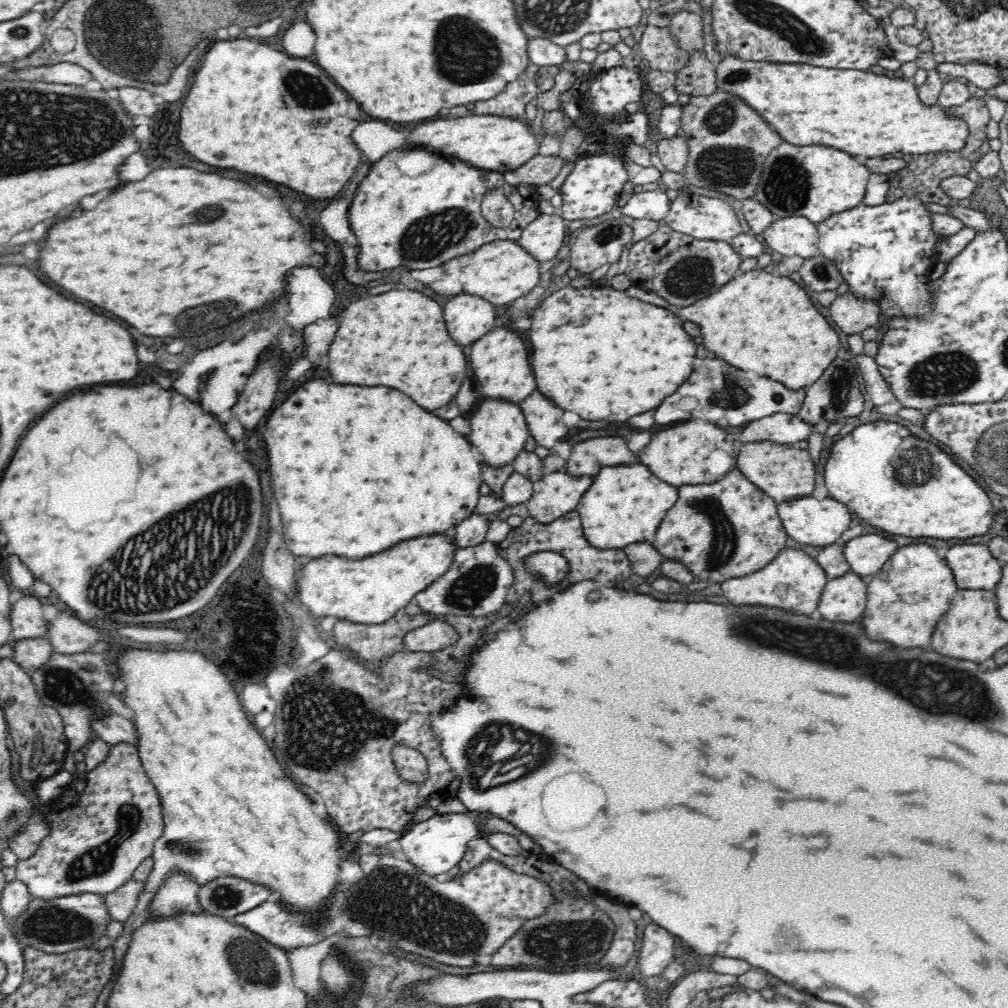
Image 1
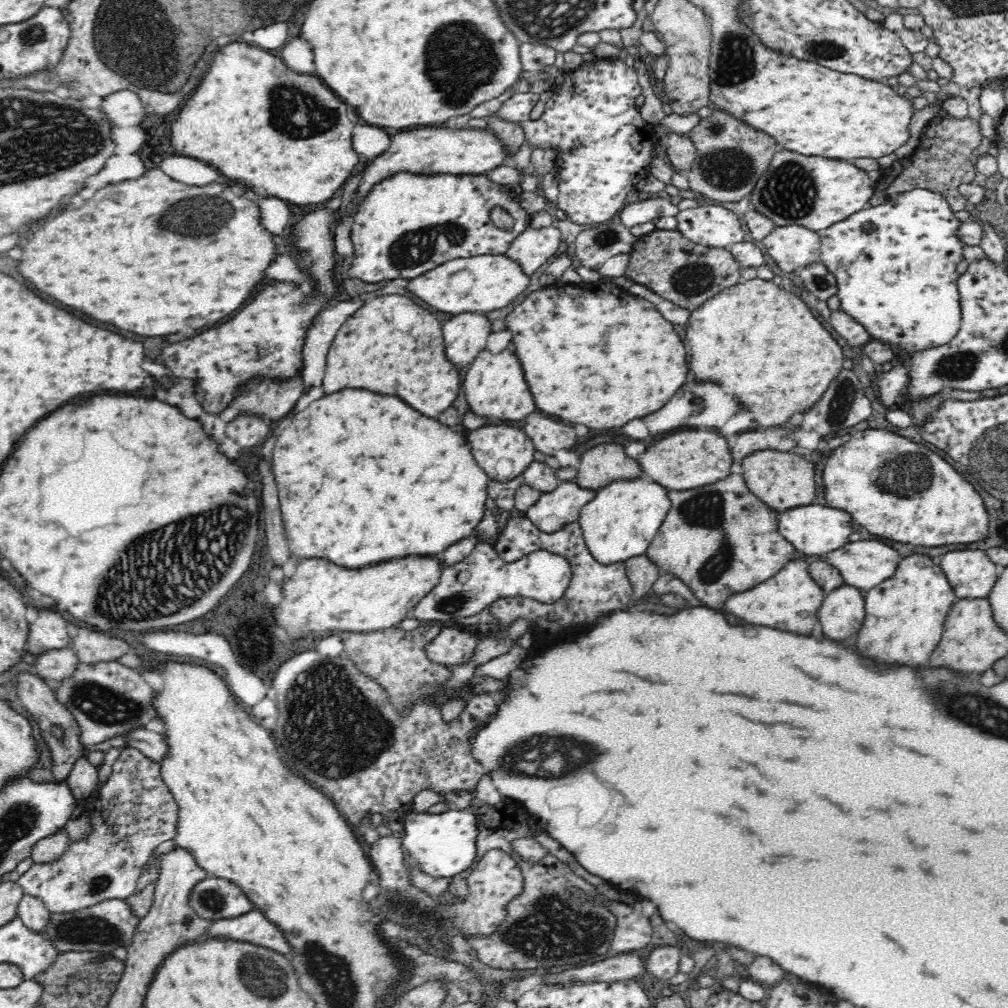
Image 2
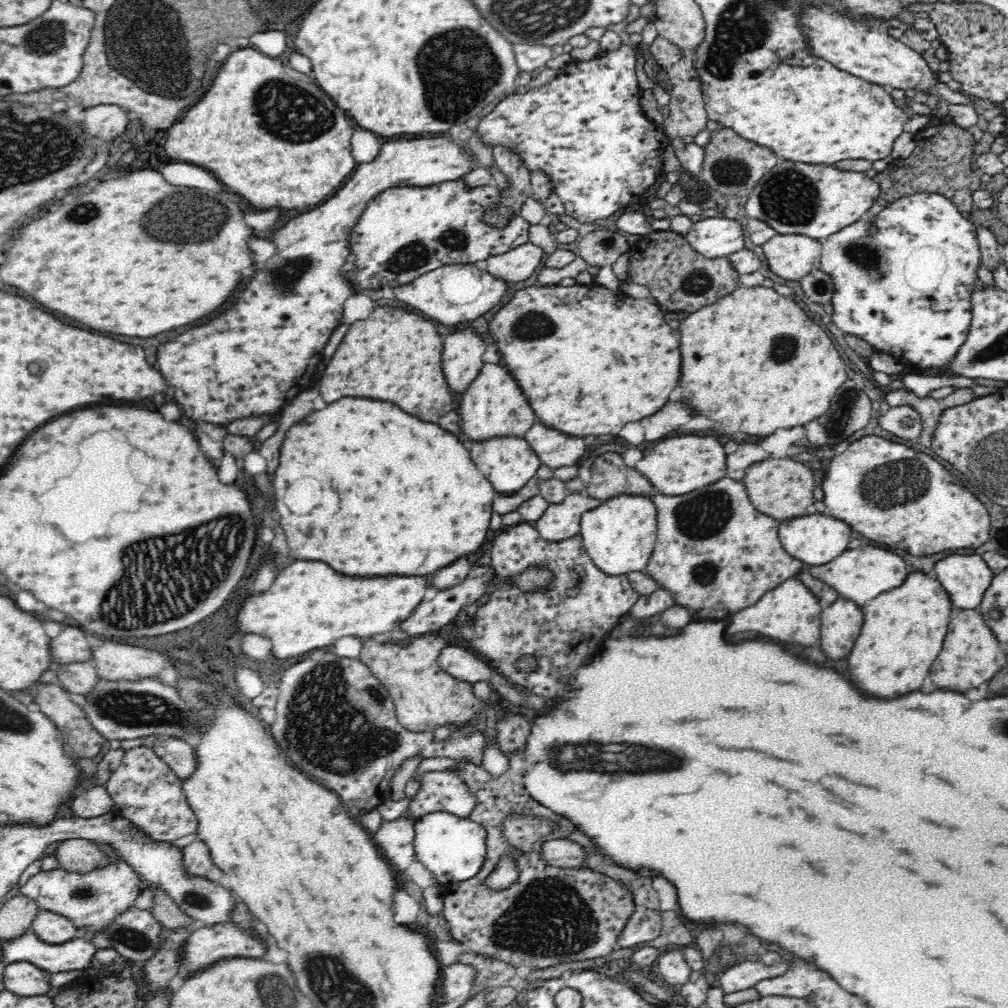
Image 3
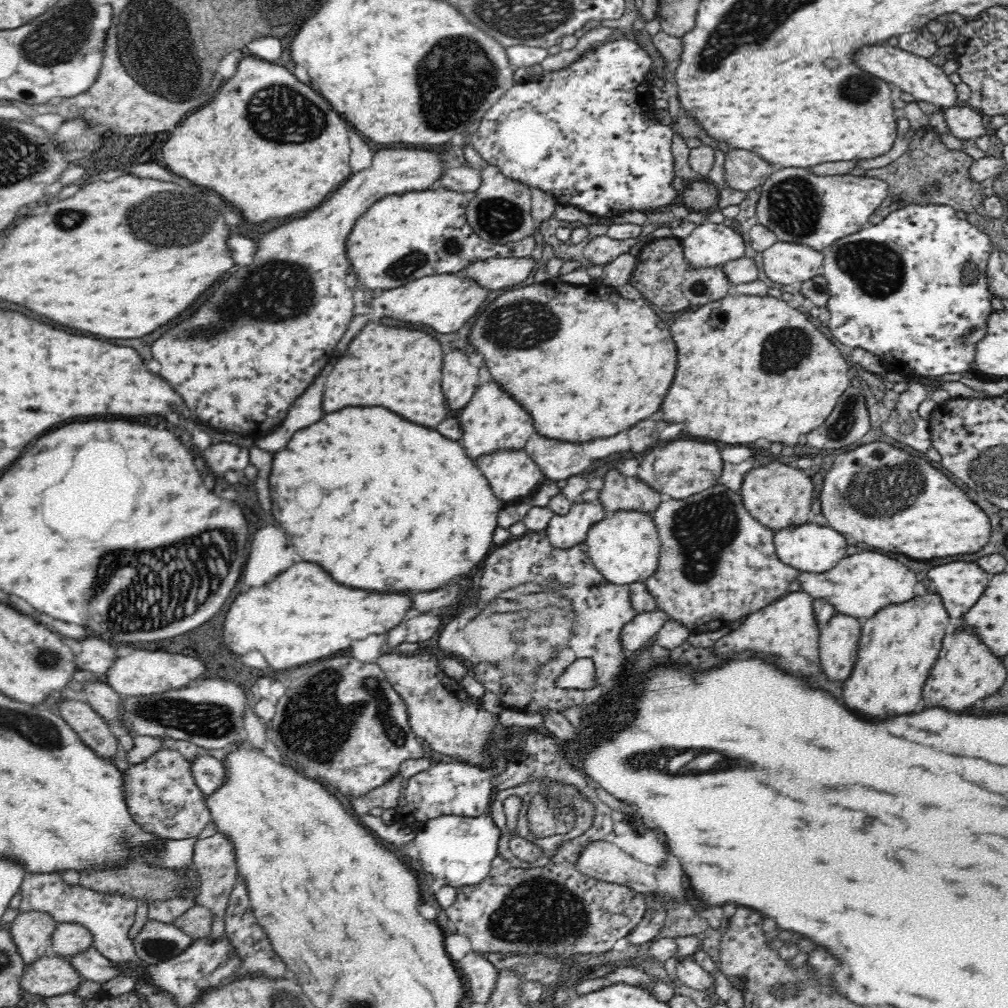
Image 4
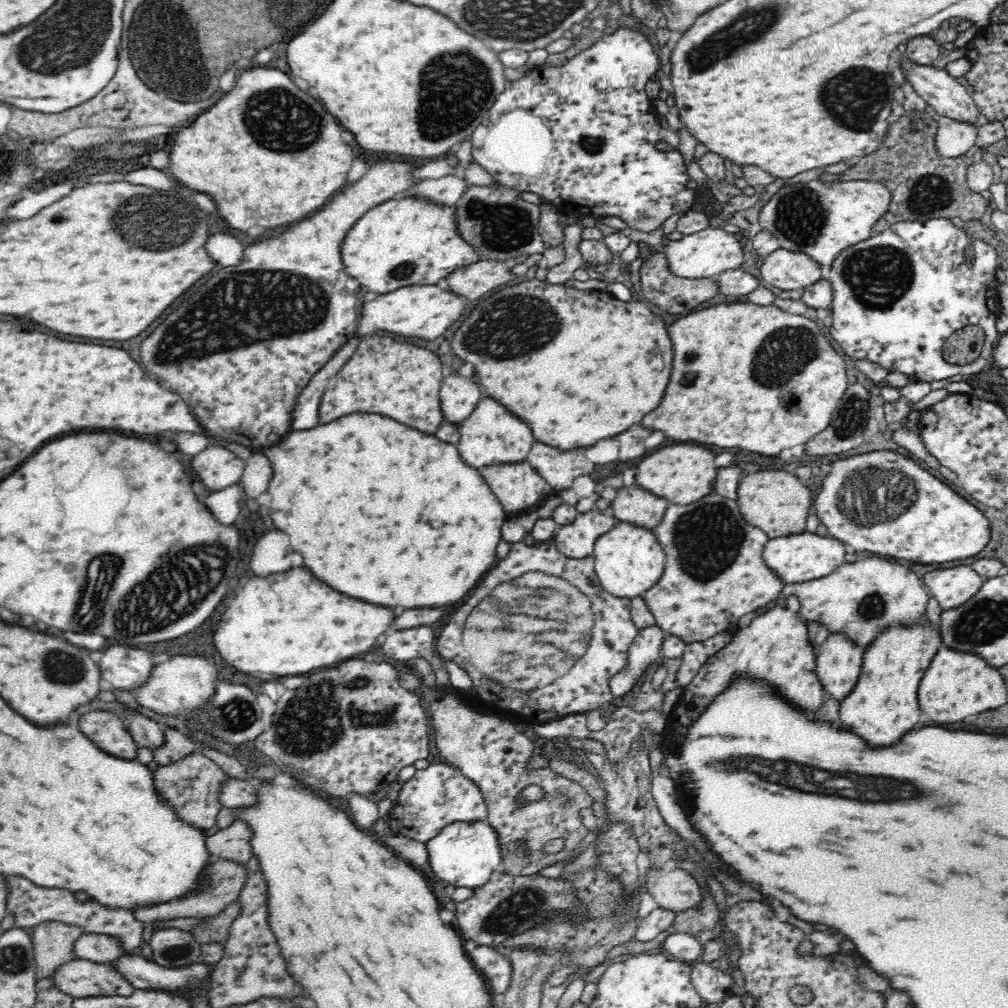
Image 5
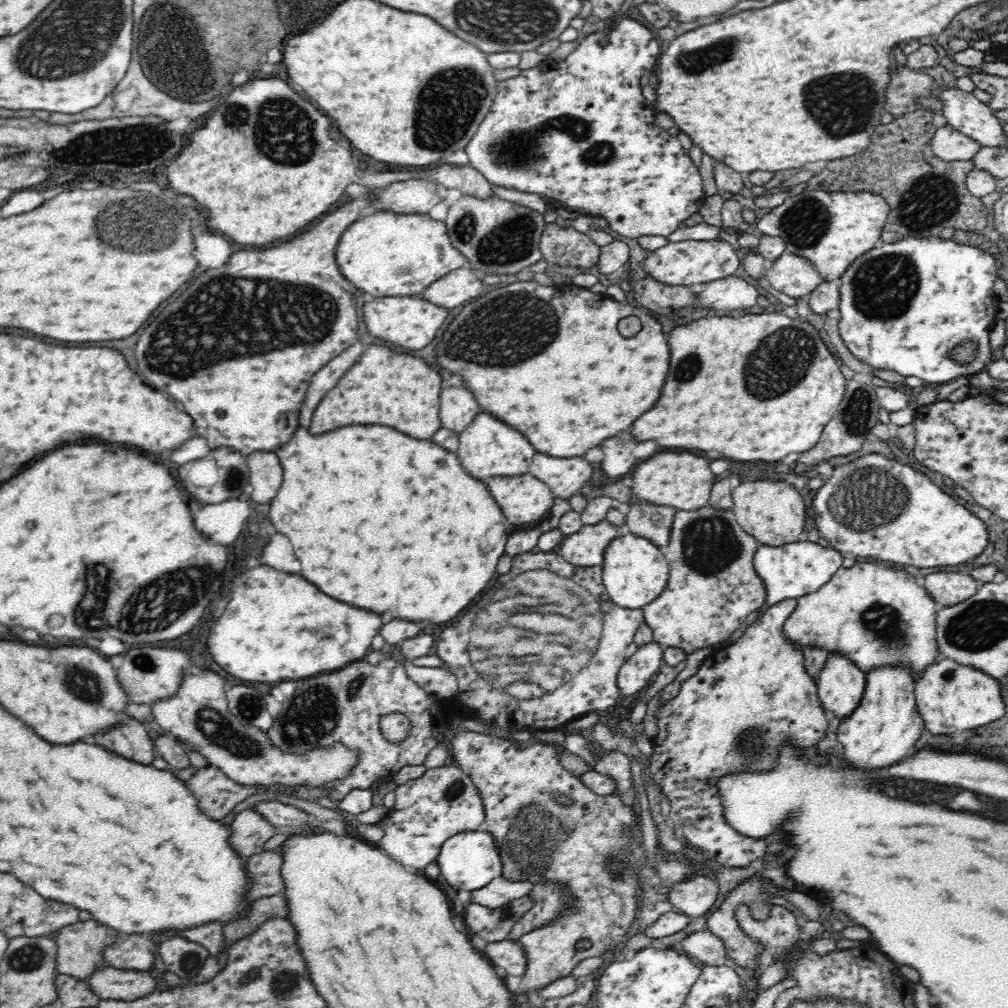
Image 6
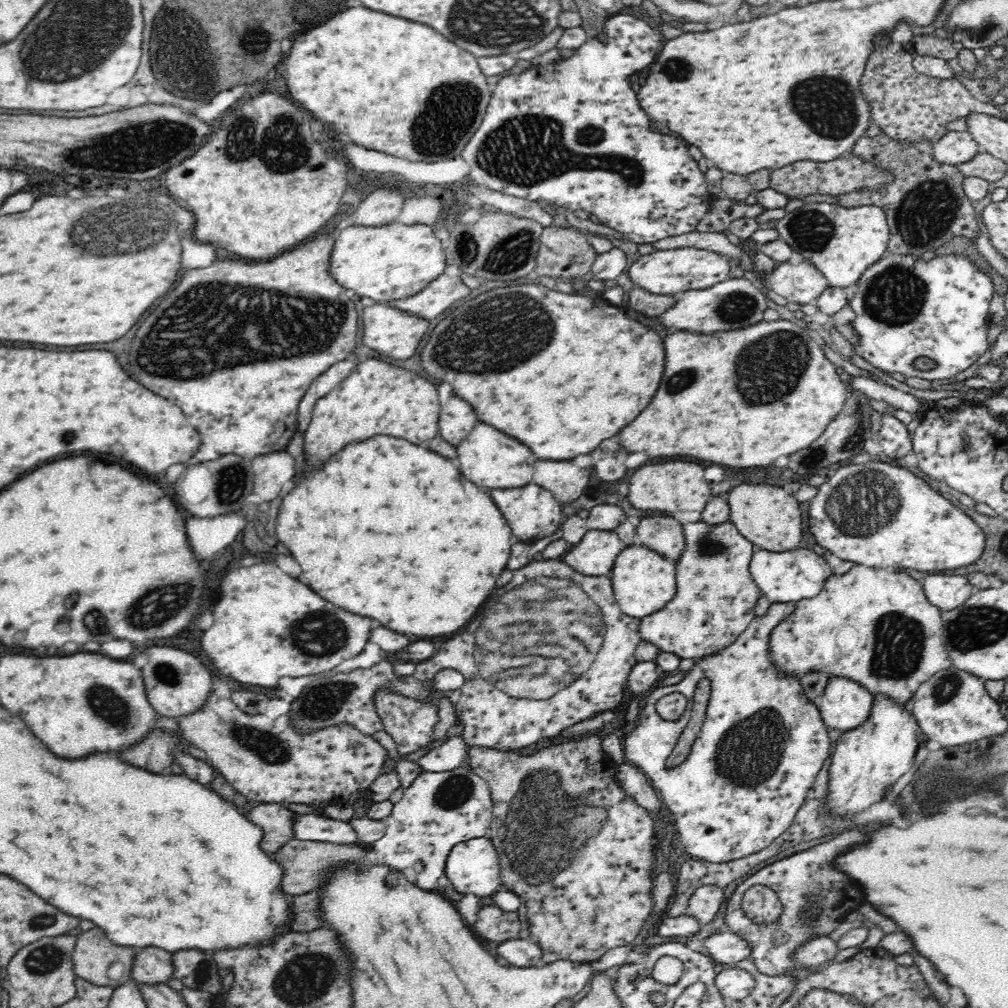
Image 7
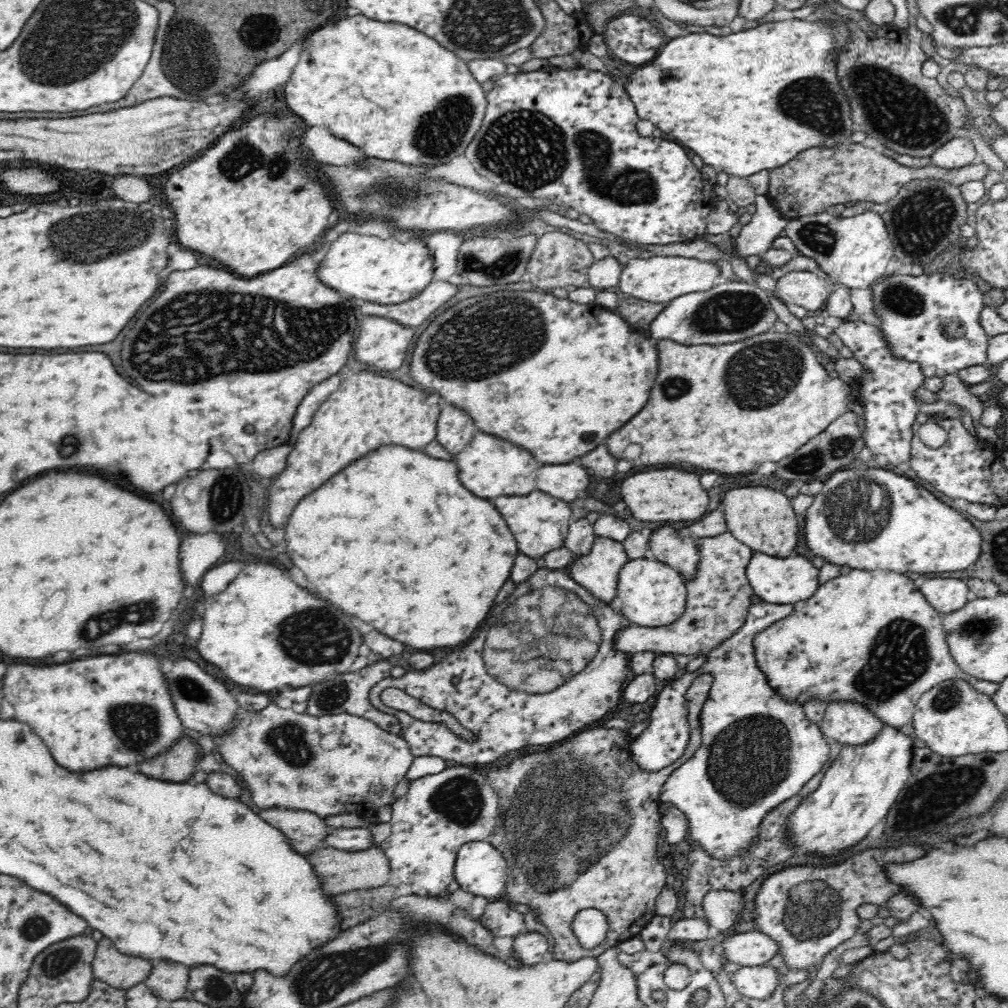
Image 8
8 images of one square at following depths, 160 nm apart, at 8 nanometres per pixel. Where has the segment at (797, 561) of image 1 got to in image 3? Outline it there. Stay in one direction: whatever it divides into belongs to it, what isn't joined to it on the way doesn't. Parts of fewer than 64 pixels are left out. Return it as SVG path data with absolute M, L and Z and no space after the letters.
M798 575L784 580L778 587L768 590L758 602L744 606L730 615L725 634L729 637L740 632L752 632L754 636L768 636L774 640L814 646L821 635L821 612L823 606L818 597L799 579Z

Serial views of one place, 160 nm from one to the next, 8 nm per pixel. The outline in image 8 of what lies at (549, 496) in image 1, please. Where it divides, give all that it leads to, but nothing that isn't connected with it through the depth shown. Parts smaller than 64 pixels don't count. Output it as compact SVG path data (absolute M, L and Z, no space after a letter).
M596 534L592 548L572 558L568 573L592 596L602 602L611 602L616 596L618 572L628 560L623 542Z

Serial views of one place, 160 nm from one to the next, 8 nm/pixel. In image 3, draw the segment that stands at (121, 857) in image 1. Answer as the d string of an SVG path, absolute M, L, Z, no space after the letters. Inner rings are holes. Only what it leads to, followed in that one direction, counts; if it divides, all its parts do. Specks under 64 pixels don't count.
M150 747L124 750L120 766L111 774L105 787L114 801L110 812L130 821L151 840L170 843L197 832L198 817L186 803L181 779ZM122 858L106 864L94 866L90 872L76 872L54 868L38 871L31 875L19 892L42 910L56 912L70 919L77 927L85 926L89 930L102 930L108 922L112 922L120 912L135 906L135 900L142 889L142 882L133 868Z

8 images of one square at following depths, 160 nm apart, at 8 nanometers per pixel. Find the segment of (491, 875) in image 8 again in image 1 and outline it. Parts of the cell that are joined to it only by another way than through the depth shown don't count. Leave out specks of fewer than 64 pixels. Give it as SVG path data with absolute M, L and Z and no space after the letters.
M436 813L429 819L414 823L410 832L400 838L401 850L408 856L411 866L430 876L445 877L466 852L467 844L476 839L478 830L475 819L467 813Z

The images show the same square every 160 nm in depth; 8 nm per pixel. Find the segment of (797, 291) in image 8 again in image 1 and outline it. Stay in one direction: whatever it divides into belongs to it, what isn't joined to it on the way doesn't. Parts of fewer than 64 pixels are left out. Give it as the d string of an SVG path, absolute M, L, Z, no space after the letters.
M805 216L775 218L774 222L762 231L767 246L782 256L800 256L808 259L818 255L819 230L816 223Z

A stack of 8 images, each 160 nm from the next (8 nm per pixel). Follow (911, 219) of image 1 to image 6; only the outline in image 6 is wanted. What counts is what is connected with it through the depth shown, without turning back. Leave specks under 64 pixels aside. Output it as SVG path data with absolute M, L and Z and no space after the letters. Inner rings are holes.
M939 234L928 238L904 236L896 242L880 242L872 250L860 254L840 276L838 309L842 318L837 325L839 334L852 356L872 368L916 376L926 385L944 385L961 376L968 377L986 370L993 361L989 336L1001 304L992 286L996 278L996 259L992 253ZM966 338L974 340L978 346L976 360L972 364L952 362L952 348Z

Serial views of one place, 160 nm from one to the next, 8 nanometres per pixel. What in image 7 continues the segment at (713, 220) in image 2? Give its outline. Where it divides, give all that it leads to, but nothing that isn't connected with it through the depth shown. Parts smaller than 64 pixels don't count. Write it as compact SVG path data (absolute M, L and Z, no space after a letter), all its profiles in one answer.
M684 246L672 250L654 250L652 253L642 255L630 268L628 275L635 287L646 289L652 294L686 293L690 290L703 290L711 288L714 284L728 280L730 274L729 257L722 256L712 250Z

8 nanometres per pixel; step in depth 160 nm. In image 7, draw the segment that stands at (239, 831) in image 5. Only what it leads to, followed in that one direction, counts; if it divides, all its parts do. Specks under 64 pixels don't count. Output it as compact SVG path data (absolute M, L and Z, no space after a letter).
M266 803L251 809L246 814L246 819L258 825L263 831L260 841L262 851L272 853L278 850L284 842L295 839L292 826L294 812L277 803Z

